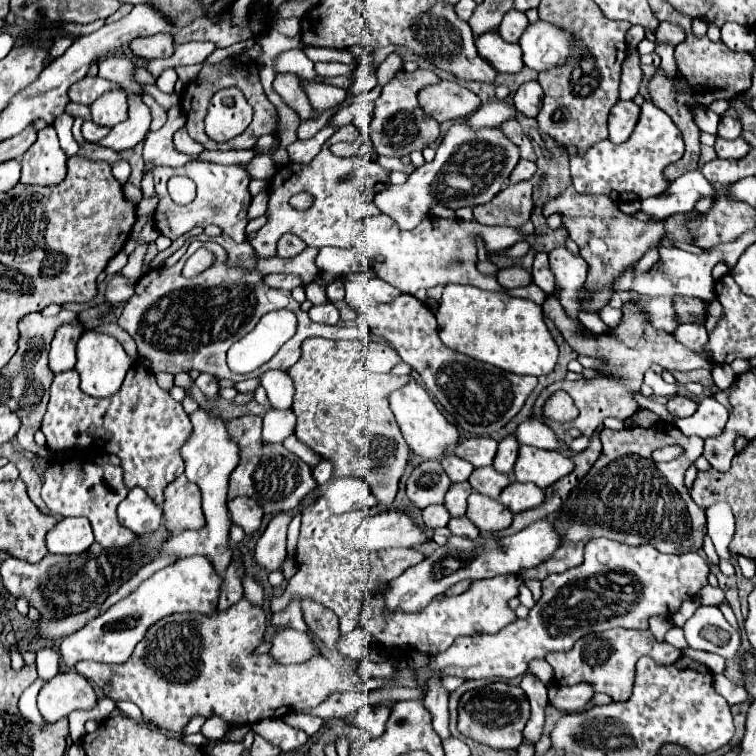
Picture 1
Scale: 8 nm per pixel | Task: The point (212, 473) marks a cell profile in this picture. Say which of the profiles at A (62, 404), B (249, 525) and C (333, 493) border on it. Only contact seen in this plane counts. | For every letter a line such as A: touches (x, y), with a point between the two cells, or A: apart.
A: touches (183, 444)
B: touches (228, 511)
C: apart

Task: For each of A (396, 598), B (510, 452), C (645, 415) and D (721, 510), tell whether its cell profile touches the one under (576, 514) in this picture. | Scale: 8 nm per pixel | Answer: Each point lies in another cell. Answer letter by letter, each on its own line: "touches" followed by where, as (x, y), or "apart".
A: touches (554, 551)
B: apart
C: touches (637, 426)
D: touches (706, 521)

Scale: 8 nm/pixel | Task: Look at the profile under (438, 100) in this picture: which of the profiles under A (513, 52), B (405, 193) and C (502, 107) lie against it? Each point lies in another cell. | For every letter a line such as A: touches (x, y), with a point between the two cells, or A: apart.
A: apart
B: touches (458, 119)
C: touches (475, 112)

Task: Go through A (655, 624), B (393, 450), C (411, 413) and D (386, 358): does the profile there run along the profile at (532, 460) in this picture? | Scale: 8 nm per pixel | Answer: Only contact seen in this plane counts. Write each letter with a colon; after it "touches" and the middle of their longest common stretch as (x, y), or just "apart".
A: apart
B: apart
C: apart
D: apart

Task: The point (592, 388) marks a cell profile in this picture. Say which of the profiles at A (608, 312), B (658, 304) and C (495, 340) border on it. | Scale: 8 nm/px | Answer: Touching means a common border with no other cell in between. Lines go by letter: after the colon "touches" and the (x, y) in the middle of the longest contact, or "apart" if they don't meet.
A: touches (619, 320)
B: touches (658, 328)
C: touches (543, 311)

